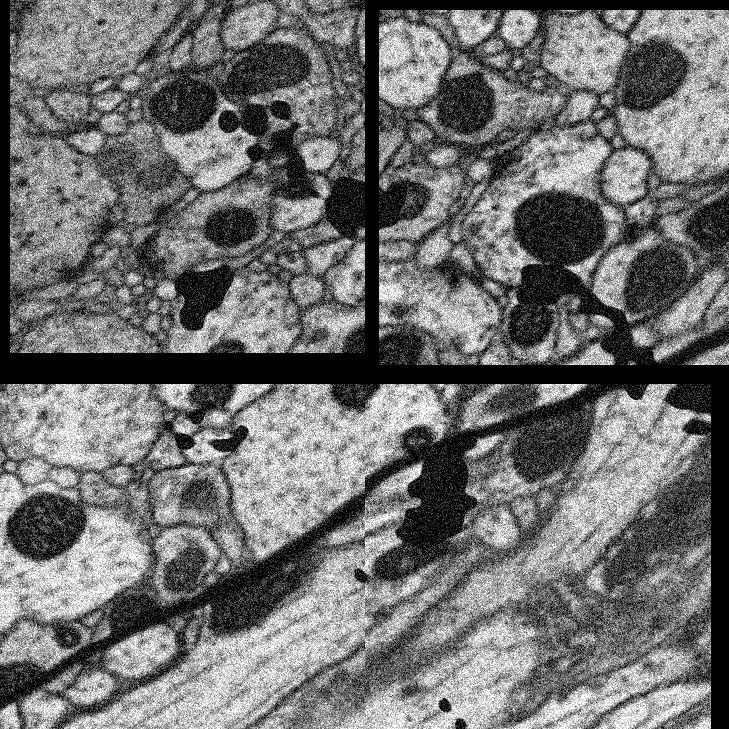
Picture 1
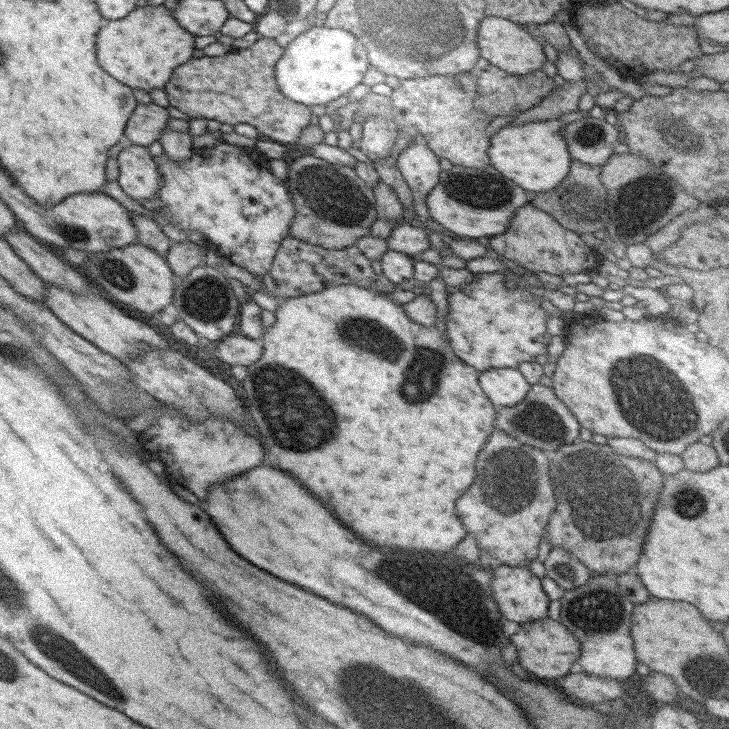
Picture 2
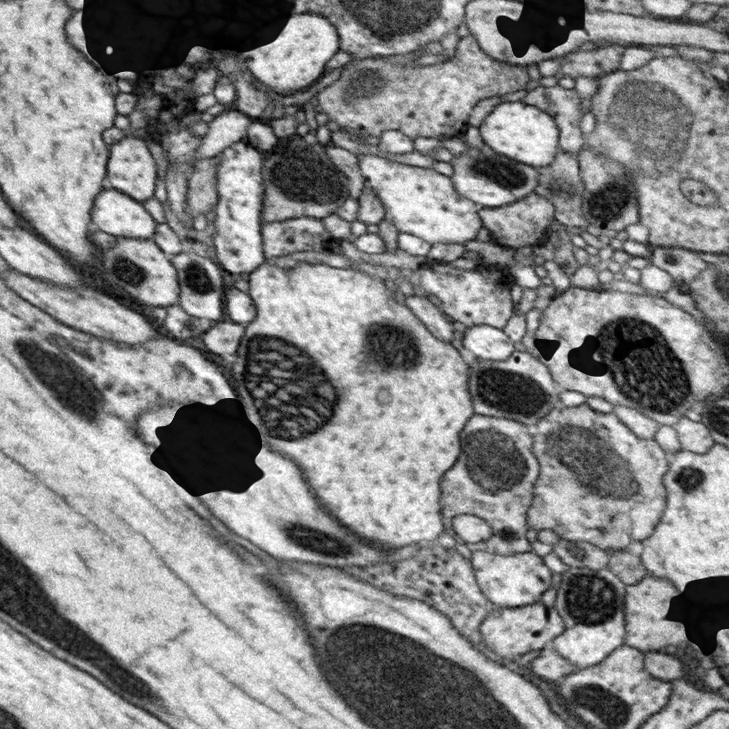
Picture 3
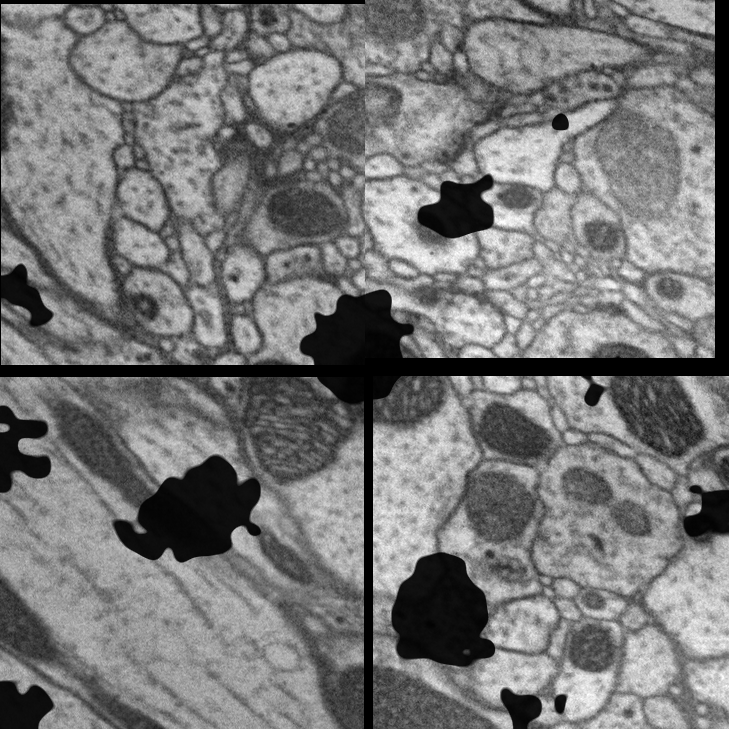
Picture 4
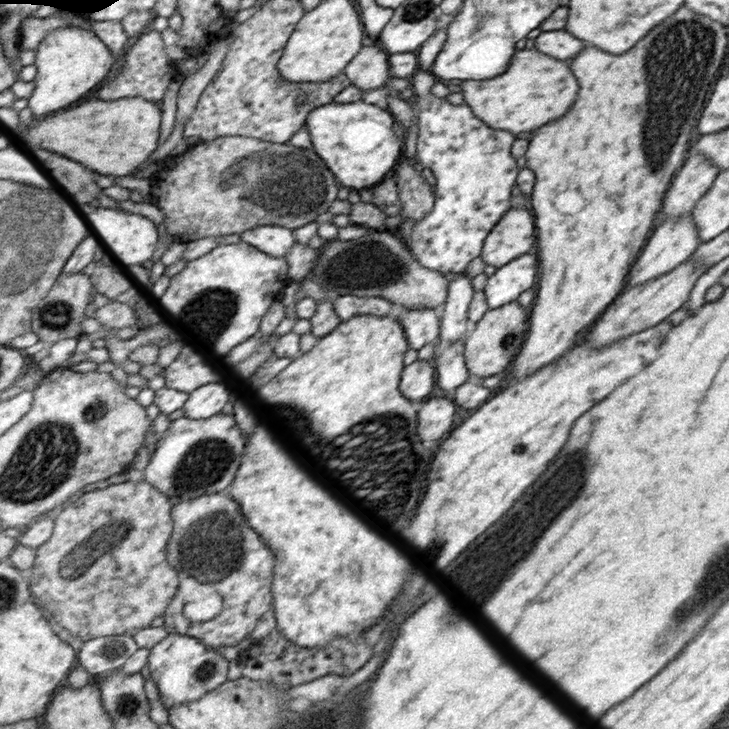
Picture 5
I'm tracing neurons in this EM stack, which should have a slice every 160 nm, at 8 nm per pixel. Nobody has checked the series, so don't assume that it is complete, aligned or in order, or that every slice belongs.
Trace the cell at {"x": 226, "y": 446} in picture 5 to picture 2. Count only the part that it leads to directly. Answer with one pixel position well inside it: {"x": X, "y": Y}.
{"x": 539, "y": 420}

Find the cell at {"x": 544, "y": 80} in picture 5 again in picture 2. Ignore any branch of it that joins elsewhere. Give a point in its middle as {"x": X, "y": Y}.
{"x": 140, "y": 50}

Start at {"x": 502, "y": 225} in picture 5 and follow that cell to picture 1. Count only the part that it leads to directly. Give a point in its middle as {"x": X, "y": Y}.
{"x": 624, "y": 182}

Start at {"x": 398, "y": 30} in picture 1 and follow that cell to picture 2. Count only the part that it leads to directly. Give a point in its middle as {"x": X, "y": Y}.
{"x": 318, "y": 66}

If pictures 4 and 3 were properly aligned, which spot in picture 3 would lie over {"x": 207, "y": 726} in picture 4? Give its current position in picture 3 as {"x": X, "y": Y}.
{"x": 211, "y": 692}

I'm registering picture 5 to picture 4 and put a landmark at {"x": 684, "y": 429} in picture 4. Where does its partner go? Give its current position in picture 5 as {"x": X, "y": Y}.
{"x": 9, "y": 485}

